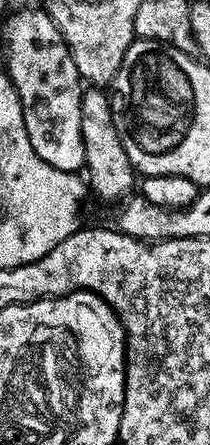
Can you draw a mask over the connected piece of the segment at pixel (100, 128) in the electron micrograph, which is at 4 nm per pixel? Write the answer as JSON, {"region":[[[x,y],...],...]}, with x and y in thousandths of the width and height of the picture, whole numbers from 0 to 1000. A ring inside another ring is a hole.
{"region":[[[438,191],[405,202],[390,218],[390,326],[410,369],[410,411],[476,447],[538,461],[614,445],[657,411],[657,393],[629,373],[619,353],[581,326],[581,308],[543,281],[533,227],[510,202]]]}

